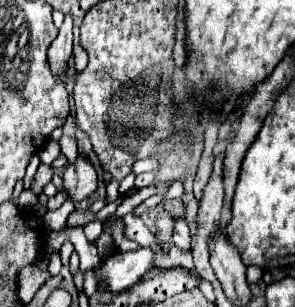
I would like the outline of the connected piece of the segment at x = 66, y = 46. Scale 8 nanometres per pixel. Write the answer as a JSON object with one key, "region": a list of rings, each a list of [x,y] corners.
{"region":[[[66,16],[56,40],[50,44],[48,50],[48,62],[52,66],[52,62],[62,64],[64,62],[64,70],[52,68],[52,72],[60,72],[60,82],[66,84],[66,72],[68,72],[68,60],[72,58],[72,20],[70,16]]]}

